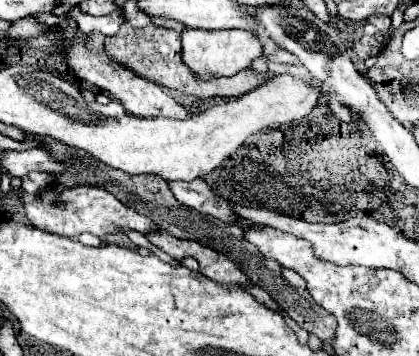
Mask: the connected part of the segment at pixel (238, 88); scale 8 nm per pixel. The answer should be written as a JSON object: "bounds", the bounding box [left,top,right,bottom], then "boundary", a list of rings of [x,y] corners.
{"bounds":[106,20,270,98],"boundary":[[[124,20],[118,34],[106,38],[106,54],[112,62],[118,62],[118,64],[130,68],[132,72],[136,72],[138,76],[144,76],[146,80],[152,80],[164,88],[172,88],[172,90],[178,90],[182,94],[196,96],[196,98],[214,98],[214,96],[238,98],[244,92],[250,92],[252,88],[258,88],[260,84],[264,84],[264,80],[268,80],[268,76],[270,76],[268,72],[258,74],[252,68],[246,68],[244,72],[238,72],[232,78],[214,78],[210,82],[200,80],[188,68],[184,68],[180,50],[182,50],[180,34],[174,30],[162,28],[162,26],[156,26],[154,22],[150,22],[144,28],[134,28],[130,22]]]}

